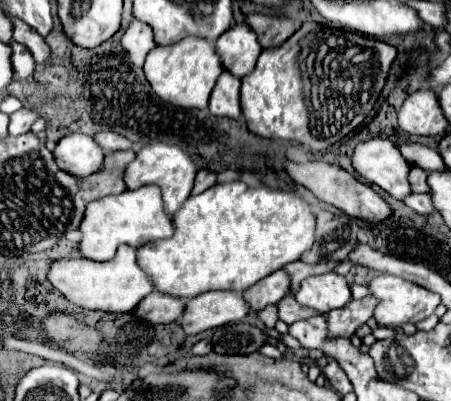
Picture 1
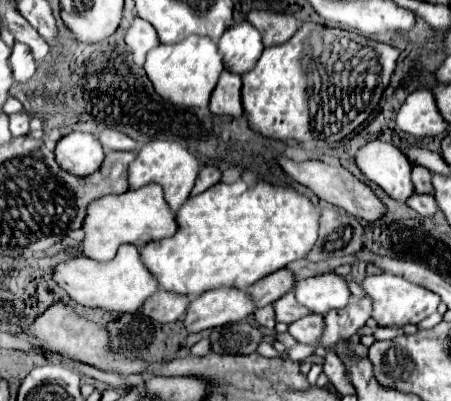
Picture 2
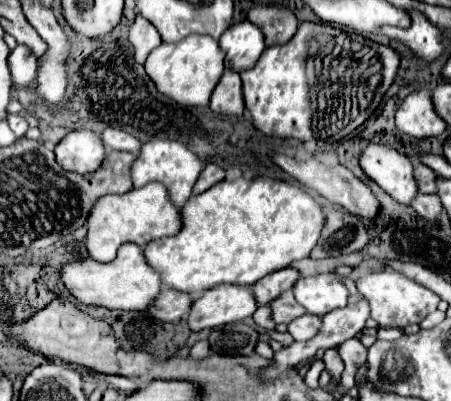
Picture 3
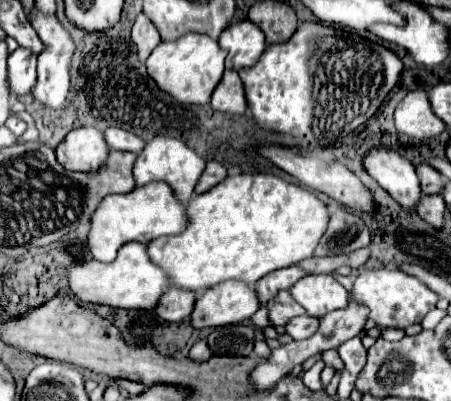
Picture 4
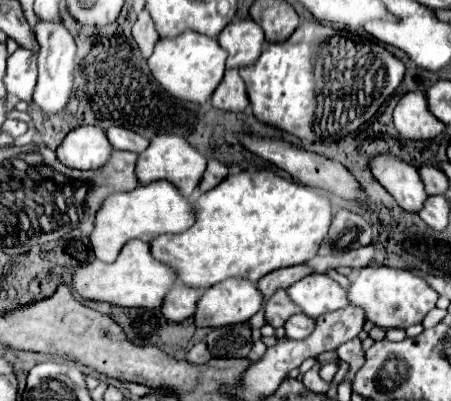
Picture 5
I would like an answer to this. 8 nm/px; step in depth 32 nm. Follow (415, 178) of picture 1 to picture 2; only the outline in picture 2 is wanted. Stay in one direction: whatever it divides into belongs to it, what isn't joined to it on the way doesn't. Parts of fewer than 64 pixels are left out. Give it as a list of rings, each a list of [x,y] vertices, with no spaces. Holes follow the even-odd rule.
[[[414,164],[412,168],[412,182],[414,182],[414,192],[420,192],[420,194],[432,194],[432,184],[430,184],[430,178],[432,178],[432,172]]]

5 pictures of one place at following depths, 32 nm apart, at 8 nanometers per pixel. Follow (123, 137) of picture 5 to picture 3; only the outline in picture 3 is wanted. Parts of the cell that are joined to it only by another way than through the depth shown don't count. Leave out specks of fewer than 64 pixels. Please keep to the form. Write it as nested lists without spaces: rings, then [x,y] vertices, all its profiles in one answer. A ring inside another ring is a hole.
[[[106,128],[102,132],[102,142],[106,148],[112,148],[112,150],[126,150],[126,152],[134,152],[138,154],[140,152],[140,140],[136,140],[134,136],[128,136],[126,132],[122,130],[116,130],[116,128]]]

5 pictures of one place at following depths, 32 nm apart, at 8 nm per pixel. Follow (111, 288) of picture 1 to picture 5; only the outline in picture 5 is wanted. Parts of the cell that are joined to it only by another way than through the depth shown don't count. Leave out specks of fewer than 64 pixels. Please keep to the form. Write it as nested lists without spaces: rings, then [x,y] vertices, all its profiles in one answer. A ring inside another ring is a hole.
[[[130,240],[118,254],[118,258],[112,264],[92,260],[90,264],[84,264],[72,272],[70,288],[84,300],[96,300],[96,302],[108,302],[114,306],[124,308],[158,308],[168,294],[168,290],[174,286],[176,274],[156,262],[150,254],[150,246],[142,240]]]

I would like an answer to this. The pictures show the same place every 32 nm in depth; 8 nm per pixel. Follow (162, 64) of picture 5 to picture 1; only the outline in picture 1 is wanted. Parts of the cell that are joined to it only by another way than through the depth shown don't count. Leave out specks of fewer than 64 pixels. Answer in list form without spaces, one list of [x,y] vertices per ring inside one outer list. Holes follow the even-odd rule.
[[[188,36],[170,46],[156,46],[152,52],[148,52],[144,62],[144,76],[150,82],[154,94],[180,108],[208,108],[210,92],[220,74],[222,62],[214,50],[214,44],[196,36]]]

